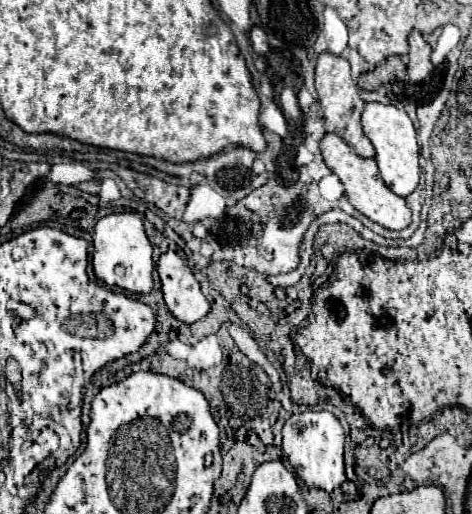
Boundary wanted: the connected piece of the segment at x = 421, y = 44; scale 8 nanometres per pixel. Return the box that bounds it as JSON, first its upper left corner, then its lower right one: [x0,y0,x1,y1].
[407,30,433,84]

